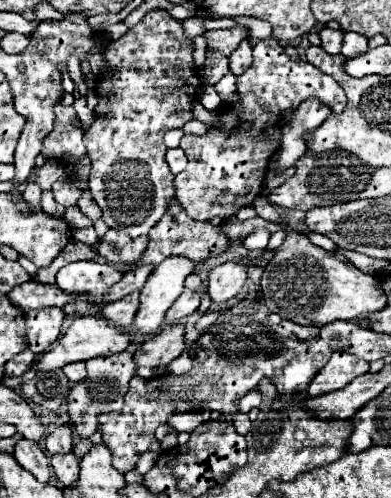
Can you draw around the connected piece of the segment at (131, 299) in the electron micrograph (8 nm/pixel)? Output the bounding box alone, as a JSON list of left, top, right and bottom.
[101,292,139,328]

